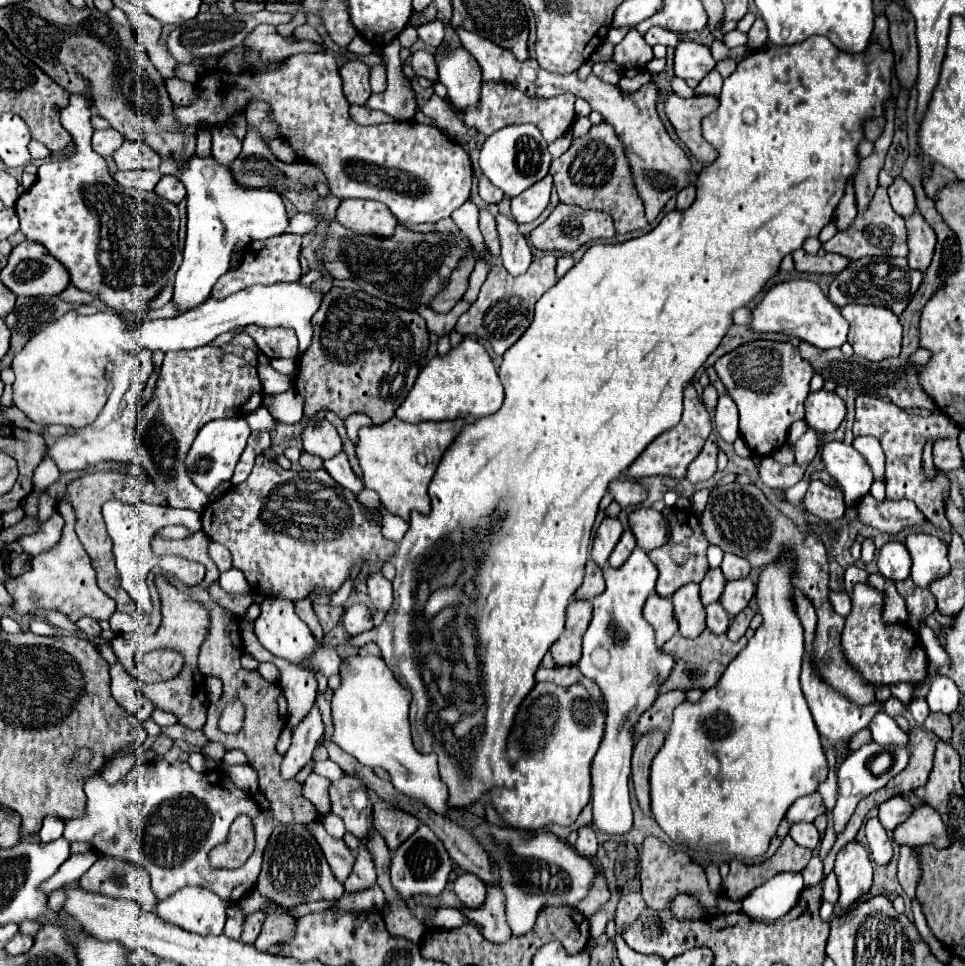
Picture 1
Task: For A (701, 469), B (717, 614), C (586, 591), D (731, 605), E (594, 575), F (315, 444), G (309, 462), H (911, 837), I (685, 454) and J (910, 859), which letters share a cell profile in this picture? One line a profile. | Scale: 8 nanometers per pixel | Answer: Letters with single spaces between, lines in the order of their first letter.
A
B
C E
D
F
G
H
I
J

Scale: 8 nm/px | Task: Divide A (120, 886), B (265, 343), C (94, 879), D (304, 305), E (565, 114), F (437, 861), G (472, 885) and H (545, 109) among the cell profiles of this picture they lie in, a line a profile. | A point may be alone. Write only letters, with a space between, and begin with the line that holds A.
A C
B
D
E H
F
G

